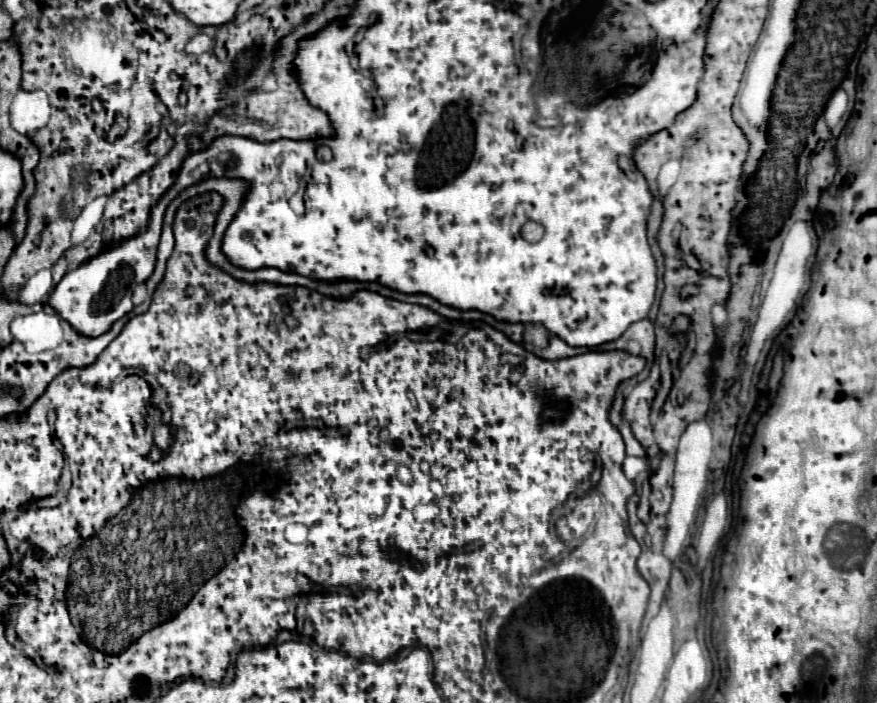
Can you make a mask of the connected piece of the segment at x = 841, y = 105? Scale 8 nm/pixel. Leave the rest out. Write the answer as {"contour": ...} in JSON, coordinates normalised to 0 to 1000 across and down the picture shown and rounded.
{"contour":[[[954,127],[941,152],[941,172],[945,183],[950,183],[957,175],[964,158],[966,158],[966,132],[961,127]]]}

